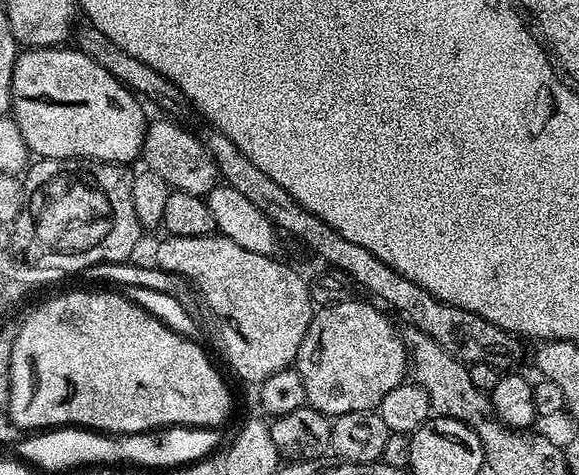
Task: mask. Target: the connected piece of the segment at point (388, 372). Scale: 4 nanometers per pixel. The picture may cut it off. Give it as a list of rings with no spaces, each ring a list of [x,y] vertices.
[[[350,298],[332,304],[326,308],[317,308],[313,313],[313,321],[311,326],[307,326],[307,334],[303,338],[303,342],[299,346],[299,354],[295,361],[295,371],[303,378],[303,390],[308,407],[319,410],[327,417],[342,416],[343,414],[351,414],[352,412],[371,412],[380,409],[383,398],[387,398],[387,394],[391,394],[391,390],[395,390],[395,386],[406,383],[407,380],[407,357],[405,354],[405,341],[402,333],[397,332],[397,328],[380,312],[382,309],[376,303],[370,302],[368,299],[357,300],[358,298]]]

